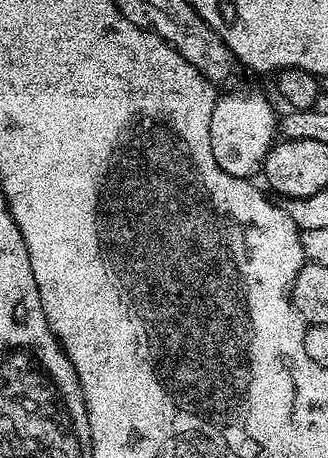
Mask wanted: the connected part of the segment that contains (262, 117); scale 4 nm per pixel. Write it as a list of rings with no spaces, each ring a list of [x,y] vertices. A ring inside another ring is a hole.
[[[230,95],[217,96],[210,115],[210,151],[214,155],[214,163],[218,163],[226,175],[251,178],[252,172],[263,166],[264,157],[278,133],[278,113],[270,105],[239,105]]]

